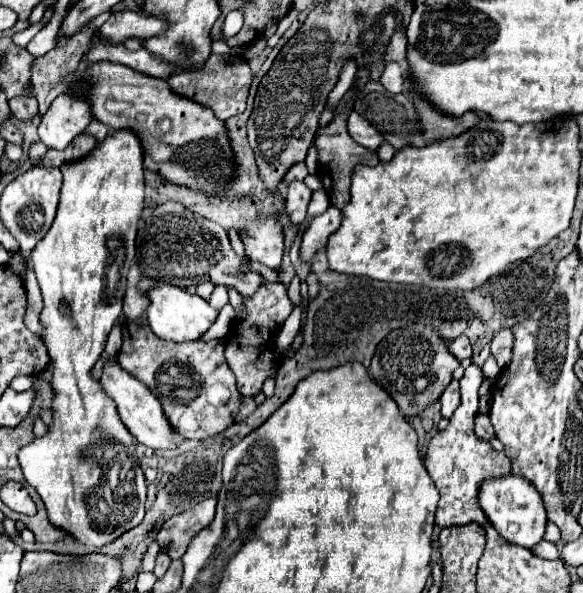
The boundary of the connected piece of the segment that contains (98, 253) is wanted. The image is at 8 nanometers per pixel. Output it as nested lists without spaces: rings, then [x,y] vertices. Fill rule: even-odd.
[[[113,132],[97,144],[89,160],[73,164],[73,168],[61,168],[61,172],[63,188],[55,222],[47,236],[31,252],[31,266],[43,294],[43,310],[39,316],[43,330],[39,340],[45,344],[53,366],[53,422],[47,426],[45,436],[35,436],[19,450],[17,460],[25,480],[41,496],[49,522],[75,542],[101,548],[117,540],[123,532],[135,528],[145,516],[147,502],[147,482],[145,474],[141,474],[139,460],[135,458],[133,436],[121,422],[115,402],[103,392],[101,382],[91,378],[91,370],[105,350],[105,340],[115,322],[121,318],[127,272],[135,258],[135,234],[143,212],[145,190],[143,148],[133,132]],[[61,302],[65,302],[69,314],[61,312]]]

